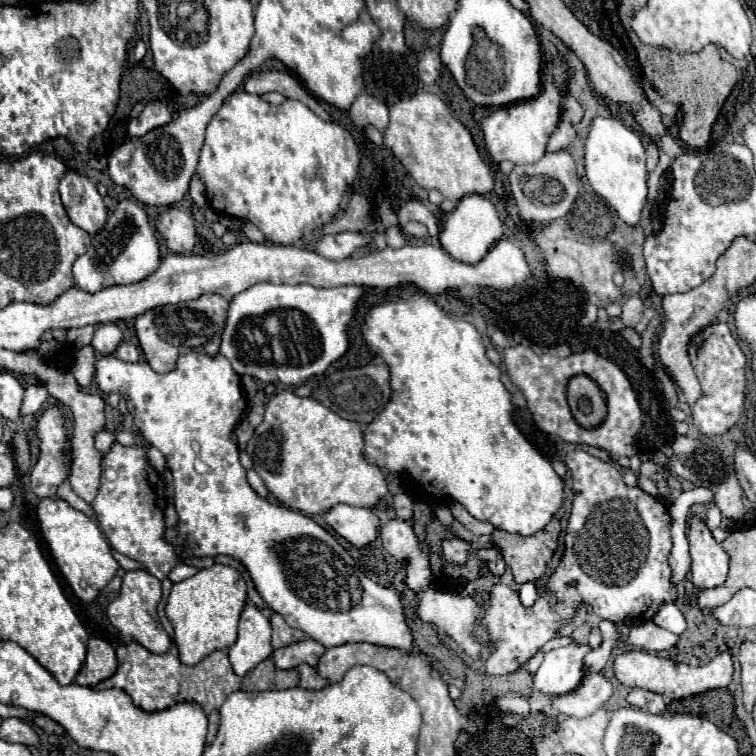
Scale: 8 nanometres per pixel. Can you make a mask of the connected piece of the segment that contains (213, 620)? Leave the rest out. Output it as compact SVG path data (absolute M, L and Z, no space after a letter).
M215 563L209 569L199 569L193 577L175 583L167 599L165 613L175 629L175 645L179 647L185 665L199 663L215 649L229 649L237 639L239 615L247 601L247 585L243 575L229 567Z

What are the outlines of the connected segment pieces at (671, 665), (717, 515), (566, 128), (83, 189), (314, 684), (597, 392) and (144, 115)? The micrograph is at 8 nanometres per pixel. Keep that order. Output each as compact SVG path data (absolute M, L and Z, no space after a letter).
M625 651L615 657L613 671L615 671L617 681L625 687L641 687L641 689L647 689L647 691L653 691L671 699L683 699L683 697L691 697L709 689L727 687L733 677L733 661L729 653L721 653L703 667L691 667L685 663L657 657L647 651Z
M711 503L711 505L709 505L709 511L707 511L707 517L705 517L707 527L709 527L711 531L713 531L713 529L717 529L717 527L721 525L721 519L723 519L723 515L721 515L719 507L717 507L715 503Z
M561 121L561 123L557 125L557 129L555 129L555 133L551 135L549 143L547 143L547 151L567 149L567 147L573 143L575 135L577 135L575 127L573 127L569 121Z
M67 171L59 183L59 193L69 219L77 227L81 227L89 235L101 231L107 221L107 209L103 197L89 177Z
M299 665L297 671L299 671L299 687L317 691L317 689L327 685L327 681L323 677L319 677L319 673L313 667L309 667L309 665Z
M575 375L567 385L567 401L573 417L585 429L597 427L607 415L607 405L599 385L587 375Z
M158 99L150 100L145 105L145 109L139 113L139 117L129 121L129 125L127 125L127 139L141 137L141 135L149 133L151 129L163 127L169 121L171 121L171 113L169 113L166 103Z

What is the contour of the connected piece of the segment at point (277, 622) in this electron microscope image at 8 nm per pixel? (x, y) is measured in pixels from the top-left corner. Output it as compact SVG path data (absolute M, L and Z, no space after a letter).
M273 613L271 625L273 625L273 641L271 641L273 643L273 649L287 647L289 643L297 643L301 639L307 639L307 635L301 629L289 627L279 613Z

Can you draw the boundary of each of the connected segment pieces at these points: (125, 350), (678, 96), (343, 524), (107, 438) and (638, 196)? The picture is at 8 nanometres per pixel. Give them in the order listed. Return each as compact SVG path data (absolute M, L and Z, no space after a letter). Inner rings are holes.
M121 343L121 345L117 347L115 355L117 355L121 361L139 361L139 359L141 359L139 347L135 347L133 343Z
M635 33L631 35L631 41L639 53L639 63L643 65L645 77L651 81L651 85L659 91L659 95L681 105L685 113L685 121L679 133L681 139L693 149L705 147L725 99L731 95L735 83L739 81L735 67L721 57L717 45L707 45L699 53L675 55L665 47L645 45L641 39L635 39Z
M335 505L325 515L327 525L355 547L365 547L377 537L379 517L371 509L351 505Z
M101 431L101 433L97 433L97 437L95 437L95 447L101 451L101 453L106 453L111 445L113 445L113 435L109 433L109 431Z
M595 117L585 141L585 171L591 187L625 221L637 225L647 199L645 147L637 131L629 129L619 117Z

